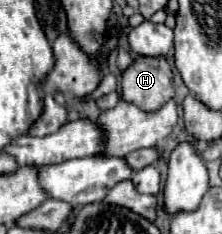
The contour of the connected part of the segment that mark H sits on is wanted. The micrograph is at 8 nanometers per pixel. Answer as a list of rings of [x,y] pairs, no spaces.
[[[135,57],[121,77],[123,99],[143,111],[157,111],[173,99],[173,73],[165,57]]]

